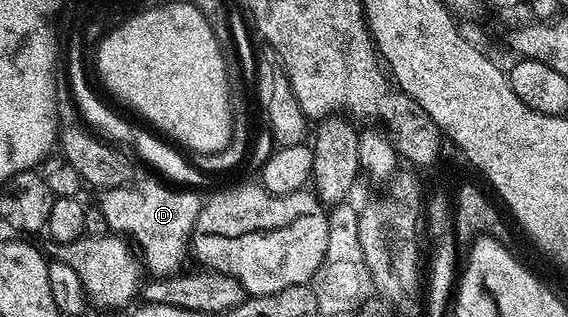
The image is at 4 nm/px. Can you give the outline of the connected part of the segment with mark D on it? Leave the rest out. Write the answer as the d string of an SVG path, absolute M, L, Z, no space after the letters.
M157 177L141 178L131 182L129 186L101 191L102 218L111 226L107 226L111 231L125 236L137 247L141 261L145 269L147 266L151 270L151 275L177 274L183 269L182 261L188 258L200 198L189 189L175 188Z

